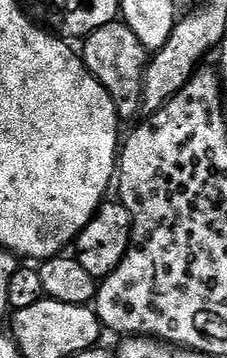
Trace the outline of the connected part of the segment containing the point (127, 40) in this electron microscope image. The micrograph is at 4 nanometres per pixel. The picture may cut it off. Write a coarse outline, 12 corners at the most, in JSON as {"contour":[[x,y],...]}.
{"contour":[[120,19],[83,38],[121,122],[142,113],[150,51]]}

